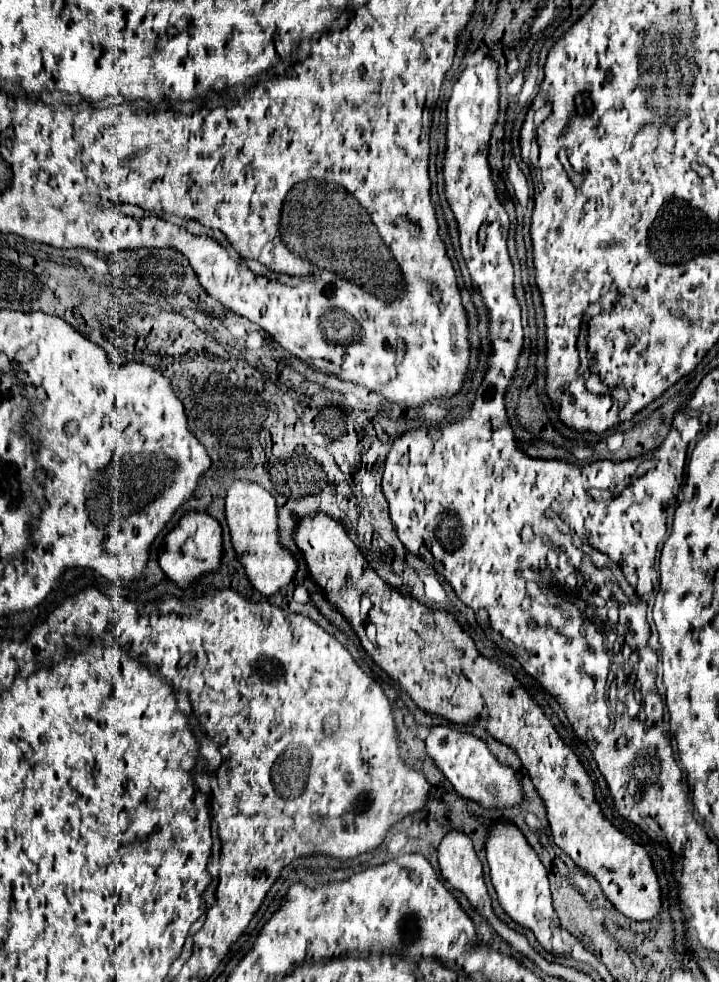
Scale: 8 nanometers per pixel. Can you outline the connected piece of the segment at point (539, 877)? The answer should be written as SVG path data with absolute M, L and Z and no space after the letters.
M497 822L489 830L491 832L487 838L487 860L491 868L491 882L495 886L501 908L517 924L529 928L547 952L553 952L553 932L555 928L559 928L559 920L551 904L551 890L545 866L541 864L535 850L527 844L525 836L513 824Z

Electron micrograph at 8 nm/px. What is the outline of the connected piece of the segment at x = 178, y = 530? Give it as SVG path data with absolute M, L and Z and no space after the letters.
M189 510L181 516L175 528L163 538L163 548L159 550L159 566L177 586L191 586L203 572L213 572L221 564L221 526L207 512Z

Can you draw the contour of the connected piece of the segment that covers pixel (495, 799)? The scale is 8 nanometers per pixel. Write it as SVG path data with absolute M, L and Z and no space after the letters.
M435 726L425 738L425 746L427 746L429 756L435 760L437 768L453 784L459 796L475 800L477 804L485 808L509 808L525 800L523 784L517 772L511 766L501 764L489 752L487 744L481 738L467 732L459 732L457 728L451 728L451 726Z

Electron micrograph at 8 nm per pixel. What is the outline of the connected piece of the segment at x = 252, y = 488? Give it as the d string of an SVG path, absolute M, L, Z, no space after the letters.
M235 480L229 486L227 496L225 496L225 516L227 516L229 530L231 530L233 548L253 588L265 596L271 596L279 588L289 584L297 570L297 560L277 540L275 498L267 490L257 486L255 482Z

